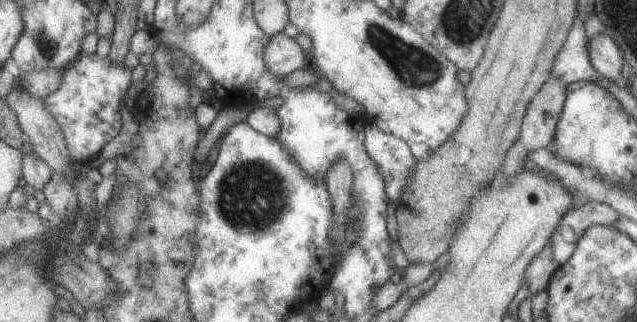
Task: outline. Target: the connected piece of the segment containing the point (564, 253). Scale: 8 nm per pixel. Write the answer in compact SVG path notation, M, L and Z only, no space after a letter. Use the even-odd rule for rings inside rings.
M586 202L578 209L571 209L557 222L551 237L551 258L553 264L561 266L573 254L573 248L561 248L561 238L575 242L593 224L613 226L620 218L610 206L596 202Z

